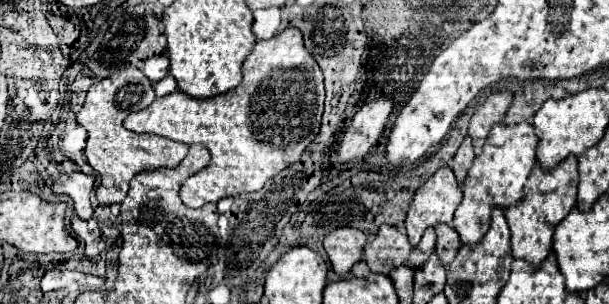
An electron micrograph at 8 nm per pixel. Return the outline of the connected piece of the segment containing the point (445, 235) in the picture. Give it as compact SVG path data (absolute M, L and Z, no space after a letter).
M438 225L434 227L434 231L436 231L436 255L440 257L440 263L448 267L454 261L462 243L458 239L458 233L450 225Z

